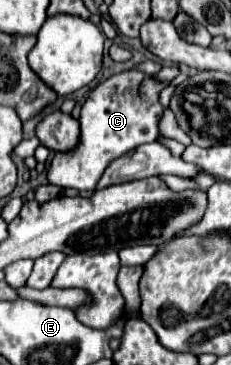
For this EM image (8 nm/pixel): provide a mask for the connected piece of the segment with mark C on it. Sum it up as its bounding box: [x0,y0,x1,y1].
[47,71,167,191]

